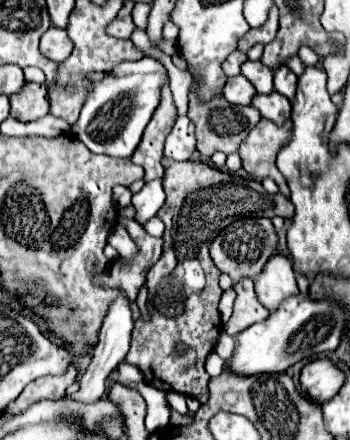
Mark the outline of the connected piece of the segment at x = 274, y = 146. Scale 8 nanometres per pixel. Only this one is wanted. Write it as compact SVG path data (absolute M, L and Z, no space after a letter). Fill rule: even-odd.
M262 119L250 135L240 145L242 167L252 179L272 177L284 197L290 197L290 189L286 185L284 175L276 167L276 155L280 147L288 141L292 131L292 121L284 121L284 125L276 125L274 121Z

